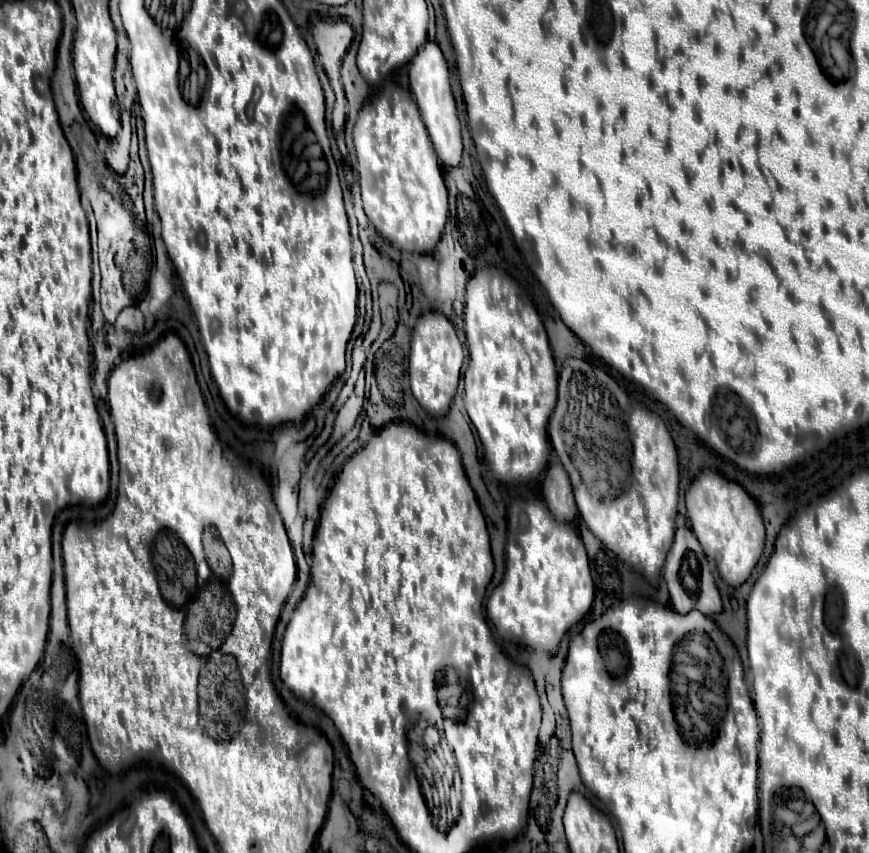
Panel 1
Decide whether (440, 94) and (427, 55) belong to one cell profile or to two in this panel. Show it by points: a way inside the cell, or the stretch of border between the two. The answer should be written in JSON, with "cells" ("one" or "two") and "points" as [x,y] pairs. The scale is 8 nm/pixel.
{"cells":"one","points":[[440,83],[431,75]]}

